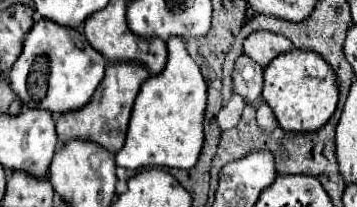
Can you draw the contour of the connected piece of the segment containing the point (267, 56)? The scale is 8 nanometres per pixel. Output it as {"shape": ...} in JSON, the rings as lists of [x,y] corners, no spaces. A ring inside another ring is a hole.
{"shape":[[[268,31],[252,33],[244,41],[244,55],[248,55],[252,61],[256,61],[260,67],[266,67],[274,57],[278,57],[284,51],[290,51],[292,43],[282,37]]]}

